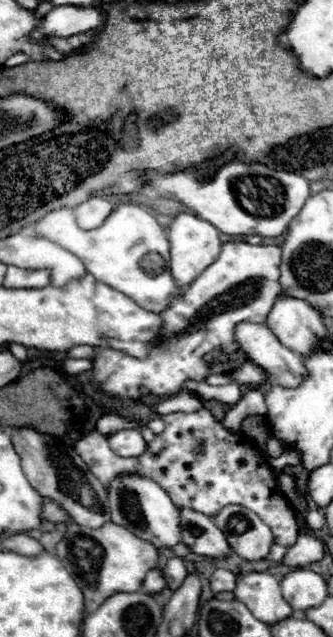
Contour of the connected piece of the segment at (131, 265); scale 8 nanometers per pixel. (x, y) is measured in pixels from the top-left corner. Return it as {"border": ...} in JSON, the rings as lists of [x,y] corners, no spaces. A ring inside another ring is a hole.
{"border":[[[121,204],[105,220],[105,224],[95,230],[81,230],[73,218],[73,210],[61,208],[43,216],[33,226],[33,230],[37,236],[45,236],[61,244],[65,250],[73,252],[75,256],[79,256],[87,272],[91,272],[95,280],[123,292],[137,306],[149,312],[165,310],[171,298],[181,292],[181,288],[173,282],[171,276],[171,242],[167,238],[167,232],[159,226],[157,218],[145,206]],[[147,254],[159,254],[159,258],[163,260],[157,272],[153,268],[151,270],[143,268],[143,258]]]}

